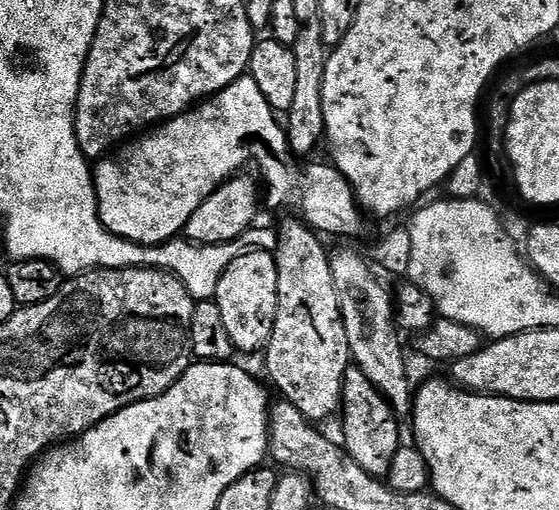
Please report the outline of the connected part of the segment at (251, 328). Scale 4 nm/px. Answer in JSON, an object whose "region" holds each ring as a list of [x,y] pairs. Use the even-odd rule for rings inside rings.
{"region":[[[247,250],[223,272],[217,297],[223,325],[231,336],[234,351],[253,354],[264,351],[275,328],[277,311],[277,259],[267,250]]]}

